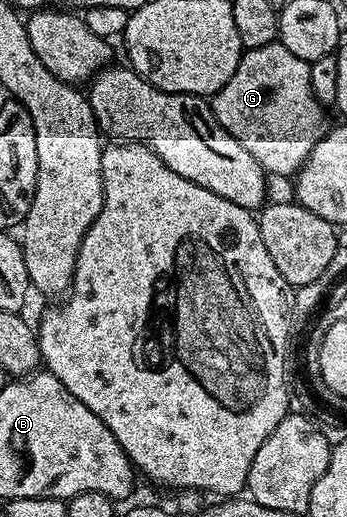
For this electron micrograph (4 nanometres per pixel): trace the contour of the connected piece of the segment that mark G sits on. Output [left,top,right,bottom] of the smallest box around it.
[212,41,328,176]

